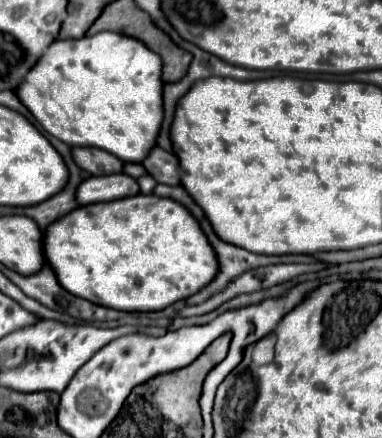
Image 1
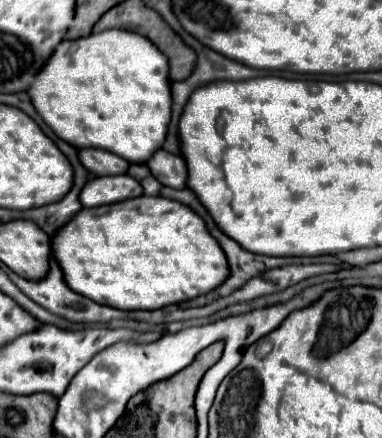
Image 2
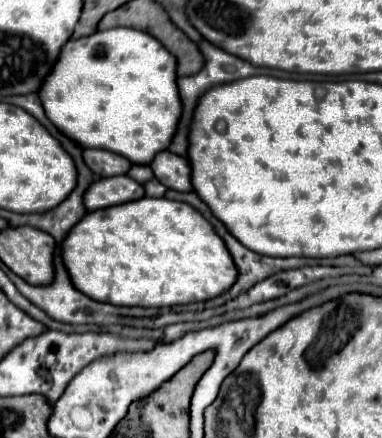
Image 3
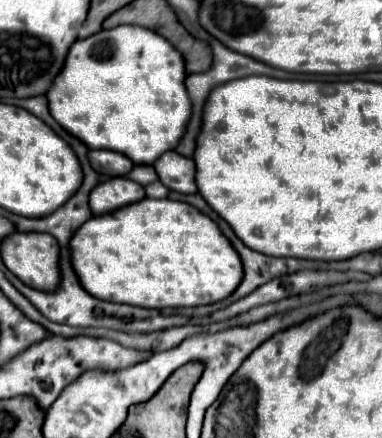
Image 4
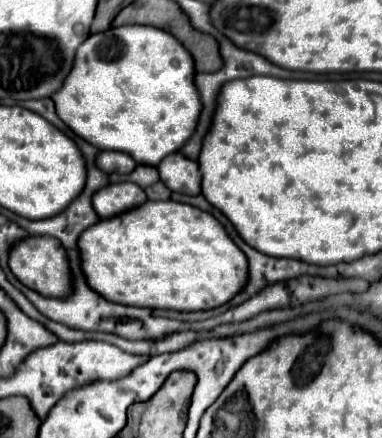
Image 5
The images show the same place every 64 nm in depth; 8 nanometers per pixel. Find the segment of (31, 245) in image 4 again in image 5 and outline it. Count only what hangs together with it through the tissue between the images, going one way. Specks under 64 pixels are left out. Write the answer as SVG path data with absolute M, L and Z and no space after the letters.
M28 236L20 240L10 252L10 270L14 276L28 288L40 292L48 298L68 298L74 292L72 286L72 270L60 240L52 240L50 236Z

